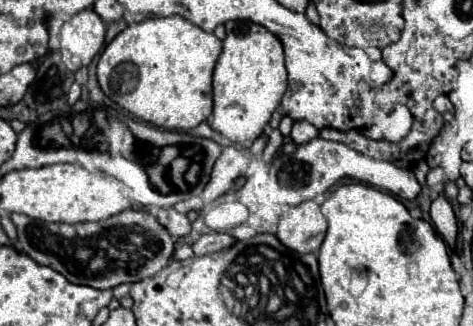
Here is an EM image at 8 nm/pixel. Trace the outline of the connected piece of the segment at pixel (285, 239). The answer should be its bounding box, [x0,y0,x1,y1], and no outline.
[276,201,326,253]

